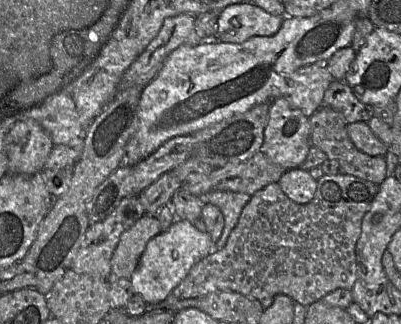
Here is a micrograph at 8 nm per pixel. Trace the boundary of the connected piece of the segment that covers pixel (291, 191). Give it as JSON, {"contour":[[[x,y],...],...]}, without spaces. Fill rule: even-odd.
{"contour":[[[301,168],[284,171],[277,183],[287,196],[298,204],[309,203],[317,187],[317,180],[308,170]]]}

